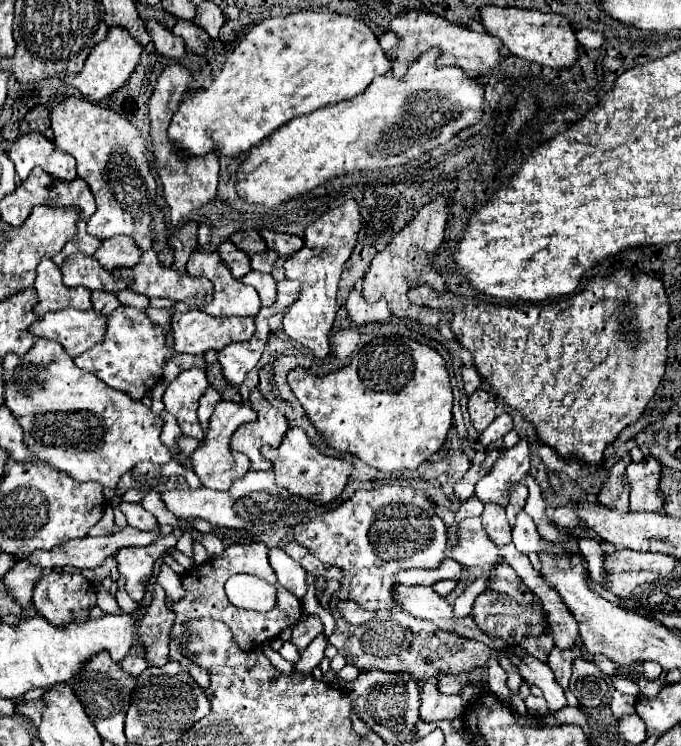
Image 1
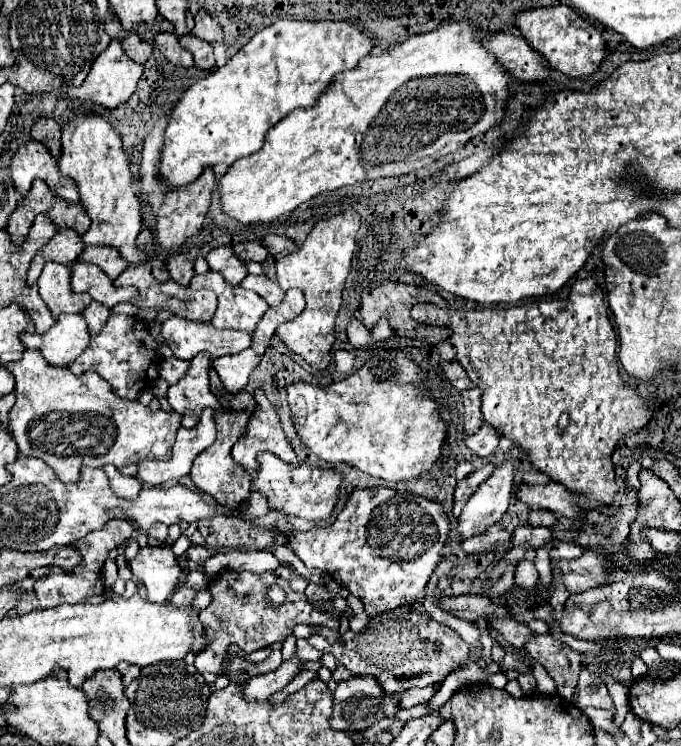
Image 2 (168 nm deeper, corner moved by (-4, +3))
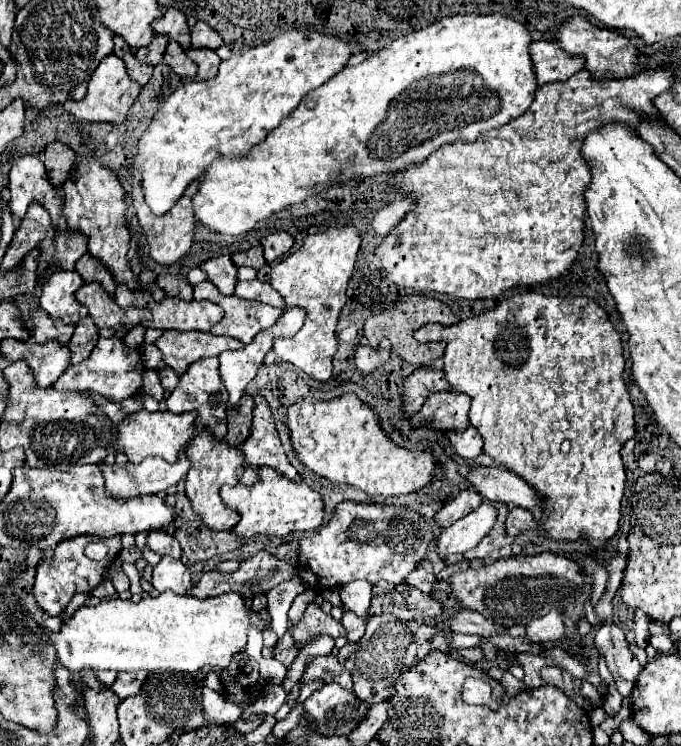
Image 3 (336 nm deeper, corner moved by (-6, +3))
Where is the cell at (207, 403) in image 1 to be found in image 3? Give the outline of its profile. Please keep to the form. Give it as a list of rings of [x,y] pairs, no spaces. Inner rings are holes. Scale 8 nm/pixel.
[[[186,451],[180,453],[174,465],[162,463],[158,457],[144,459],[138,465],[126,463],[124,467],[108,467],[104,461],[98,463],[104,473],[106,493],[114,499],[134,499],[140,495],[156,495],[166,491],[186,477],[188,465],[190,463],[186,461]]]

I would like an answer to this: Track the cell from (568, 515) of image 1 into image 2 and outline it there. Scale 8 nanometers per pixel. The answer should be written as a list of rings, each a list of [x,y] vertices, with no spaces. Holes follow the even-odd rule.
[[[536,507],[536,509],[532,509],[528,523],[530,523],[530,525],[534,525],[534,527],[544,525],[544,527],[548,527],[548,529],[550,529],[550,527],[554,527],[554,525],[558,523],[558,519],[556,519],[556,515],[554,515],[552,511],[546,511],[546,509]]]

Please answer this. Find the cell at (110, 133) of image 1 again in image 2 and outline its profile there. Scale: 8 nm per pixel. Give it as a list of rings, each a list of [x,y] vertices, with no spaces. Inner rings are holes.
[[[82,113],[62,127],[60,173],[76,181],[80,201],[92,219],[82,241],[86,245],[112,245],[132,265],[144,261],[146,253],[136,245],[136,237],[142,229],[144,203],[130,171],[130,157],[122,145],[122,137],[106,117],[98,113]]]

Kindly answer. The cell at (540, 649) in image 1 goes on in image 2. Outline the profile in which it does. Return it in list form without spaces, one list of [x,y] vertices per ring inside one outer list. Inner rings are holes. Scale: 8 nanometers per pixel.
[[[492,619],[490,625],[498,629],[498,633],[502,633],[504,639],[516,649],[522,649],[524,641],[528,641],[528,637],[534,637],[534,631],[530,631],[526,623],[518,623],[514,619]]]

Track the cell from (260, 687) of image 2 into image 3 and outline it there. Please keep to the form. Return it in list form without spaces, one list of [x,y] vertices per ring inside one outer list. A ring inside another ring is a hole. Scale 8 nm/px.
[[[202,687],[202,715],[204,715],[204,723],[200,725],[202,727],[210,727],[212,723],[214,725],[228,725],[228,723],[234,723],[242,717],[242,713],[246,711],[246,707],[238,707],[230,701],[226,701],[220,693],[208,689],[208,687]]]

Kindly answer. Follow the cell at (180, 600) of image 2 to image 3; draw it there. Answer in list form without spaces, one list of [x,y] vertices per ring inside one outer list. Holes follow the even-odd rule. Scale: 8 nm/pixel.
[[[260,551],[252,559],[242,561],[240,567],[234,573],[222,573],[218,569],[204,573],[202,579],[190,589],[190,595],[196,595],[196,597],[214,597],[216,593],[224,593],[224,591],[238,591],[238,593],[242,593],[242,597],[252,599],[254,595],[266,595],[272,587],[280,585],[282,581],[292,579],[294,575],[296,575],[296,569],[292,565],[288,565],[282,559],[278,559],[276,555],[270,555],[266,551]]]

